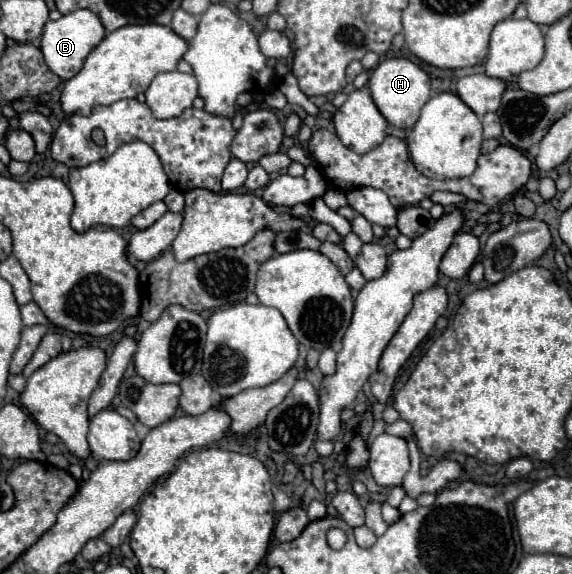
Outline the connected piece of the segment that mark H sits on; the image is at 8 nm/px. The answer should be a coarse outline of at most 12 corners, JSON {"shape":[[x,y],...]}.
{"shape":[[384,59],[368,87],[384,119],[412,127],[430,97],[428,73]]}

